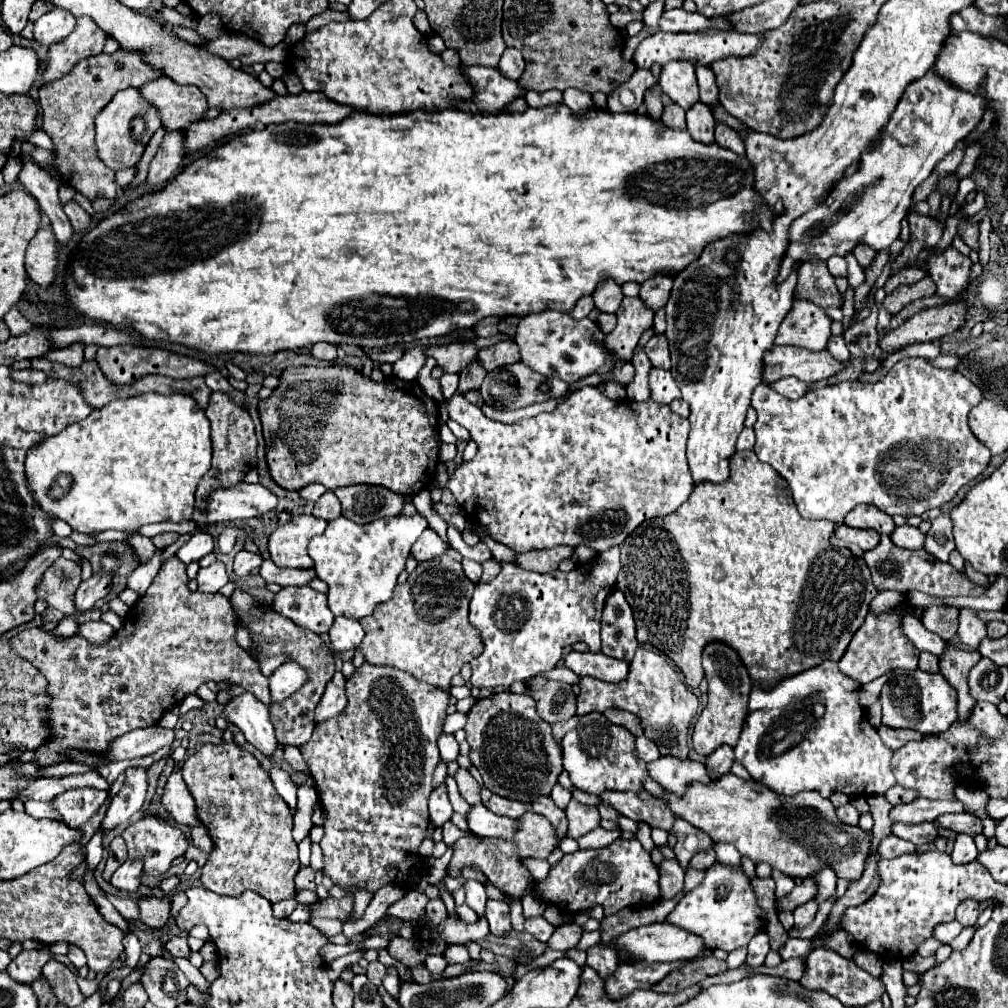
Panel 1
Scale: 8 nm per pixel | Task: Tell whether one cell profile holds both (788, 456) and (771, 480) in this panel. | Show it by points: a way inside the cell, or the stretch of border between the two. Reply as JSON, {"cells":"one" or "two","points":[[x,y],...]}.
{"cells":"two","points":[[754,450],[762,462],[771,465],[785,479],[786,484],[789,484],[798,512],[801,514],[801,517],[809,520]]}

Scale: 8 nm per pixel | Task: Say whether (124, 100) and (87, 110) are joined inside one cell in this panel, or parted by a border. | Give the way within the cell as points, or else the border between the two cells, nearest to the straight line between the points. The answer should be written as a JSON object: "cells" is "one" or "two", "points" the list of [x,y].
{"cells":"two","points":[[96,149],[97,144],[94,144],[94,138],[96,137],[95,117],[101,113],[120,90],[128,89],[132,86],[139,89]]}

